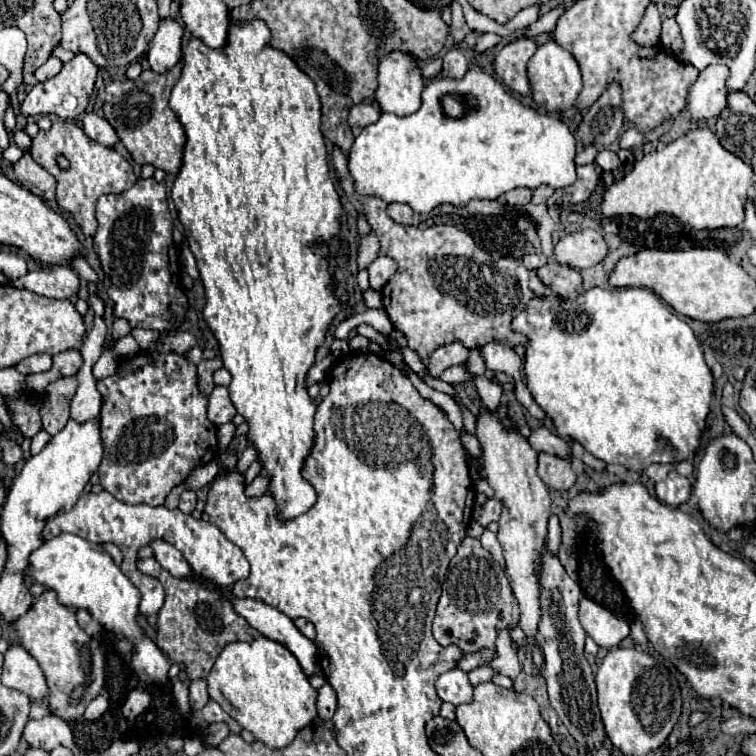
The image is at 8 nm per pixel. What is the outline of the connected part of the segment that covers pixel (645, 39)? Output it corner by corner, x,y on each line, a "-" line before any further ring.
651,2
645,10
643,20
633,30
633,42
637,42
639,46
657,46
659,36
661,36
661,18
655,4

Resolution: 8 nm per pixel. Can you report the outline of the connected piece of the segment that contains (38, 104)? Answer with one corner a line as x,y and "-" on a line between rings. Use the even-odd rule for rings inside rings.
81,52
75,54
73,60
65,62
63,70
57,76
53,76
45,84
35,84
33,86
33,90
21,102
21,108
19,108
21,114
23,116
31,116
31,114
57,114
59,118
65,118
65,120
73,120
75,116
81,116
85,112
89,96
93,92
97,72
99,72
99,68
93,64
93,60
87,54
81,54

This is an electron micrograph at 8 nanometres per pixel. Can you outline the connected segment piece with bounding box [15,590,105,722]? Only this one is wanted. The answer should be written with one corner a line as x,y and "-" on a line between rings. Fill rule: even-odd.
45,590
35,602
33,606
29,608
29,612
25,616
21,616
17,622
15,622
15,628
17,628
17,634
21,638
21,646
39,662
41,670
45,672
45,678
47,678
47,686
51,690
51,696
49,696
49,710
63,718
63,720
77,720
79,716
83,716
87,704
91,700
95,700
99,696
99,692
103,690
103,684
105,684
105,656
103,656
103,650
99,646
99,642
89,636
85,630
79,628
77,624
77,616
75,616
75,610
73,608
67,608
63,604
57,602
57,594
53,590
-
87,674
91,676
91,700
75,700
75,688
81,690
81,686
87,682

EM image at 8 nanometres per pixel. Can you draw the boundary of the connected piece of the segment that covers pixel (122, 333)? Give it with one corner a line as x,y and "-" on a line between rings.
123,318
115,320
115,322
113,322
113,326
111,326
111,342
125,338
129,332
131,332
131,326
129,326
129,322
127,322
127,320
123,320

